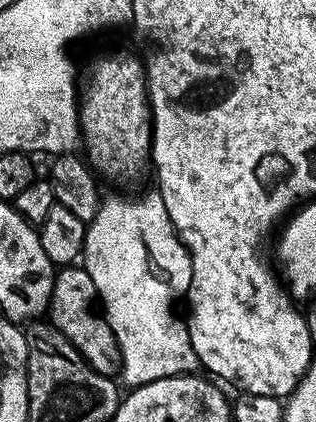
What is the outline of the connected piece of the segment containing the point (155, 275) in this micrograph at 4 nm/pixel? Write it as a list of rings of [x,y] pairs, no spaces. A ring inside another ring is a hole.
[[[156,191],[145,193],[142,197],[133,197],[128,201],[125,197],[117,197],[113,202],[102,204],[100,211],[95,215],[93,221],[88,222],[85,230],[85,242],[83,243],[83,251],[80,255],[83,267],[87,271],[87,275],[91,275],[91,280],[95,282],[95,291],[99,298],[100,308],[105,314],[105,318],[109,321],[111,331],[115,331],[115,339],[119,343],[119,351],[121,352],[121,367],[119,377],[122,382],[126,381],[126,386],[136,387],[138,385],[146,385],[155,379],[167,379],[174,377],[180,373],[197,373],[199,362],[195,355],[195,347],[191,347],[191,335],[189,334],[189,326],[184,320],[177,318],[177,313],[173,310],[173,304],[177,300],[184,298],[189,291],[191,283],[191,259],[188,251],[185,250],[185,244],[177,238],[175,227],[171,223],[171,219],[167,215],[167,207],[163,207],[163,199],[161,194]]]

